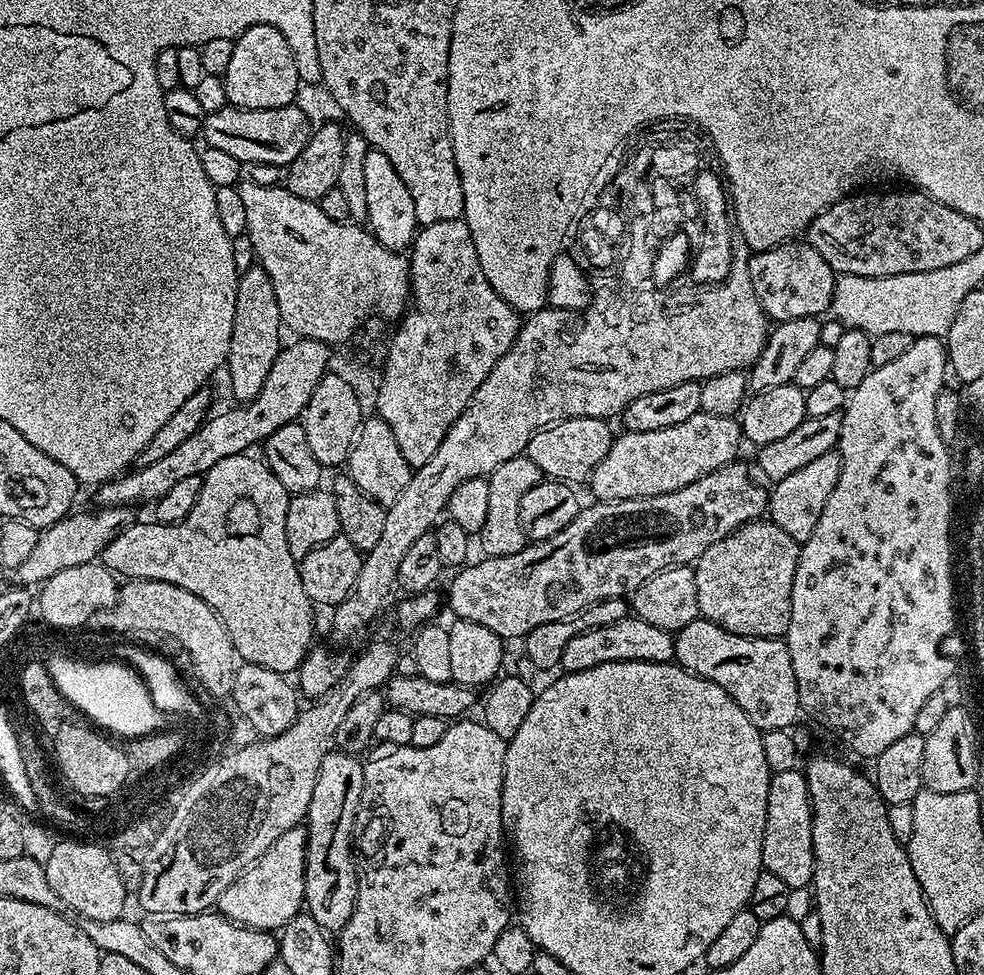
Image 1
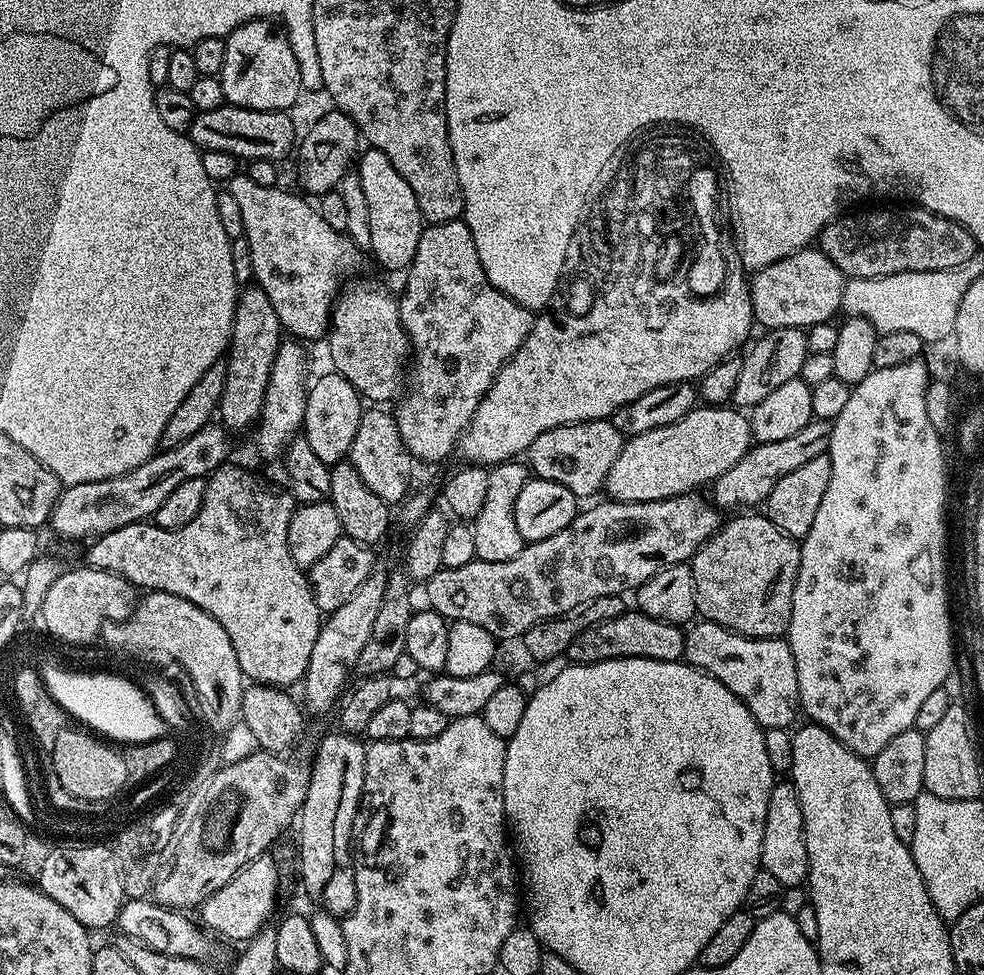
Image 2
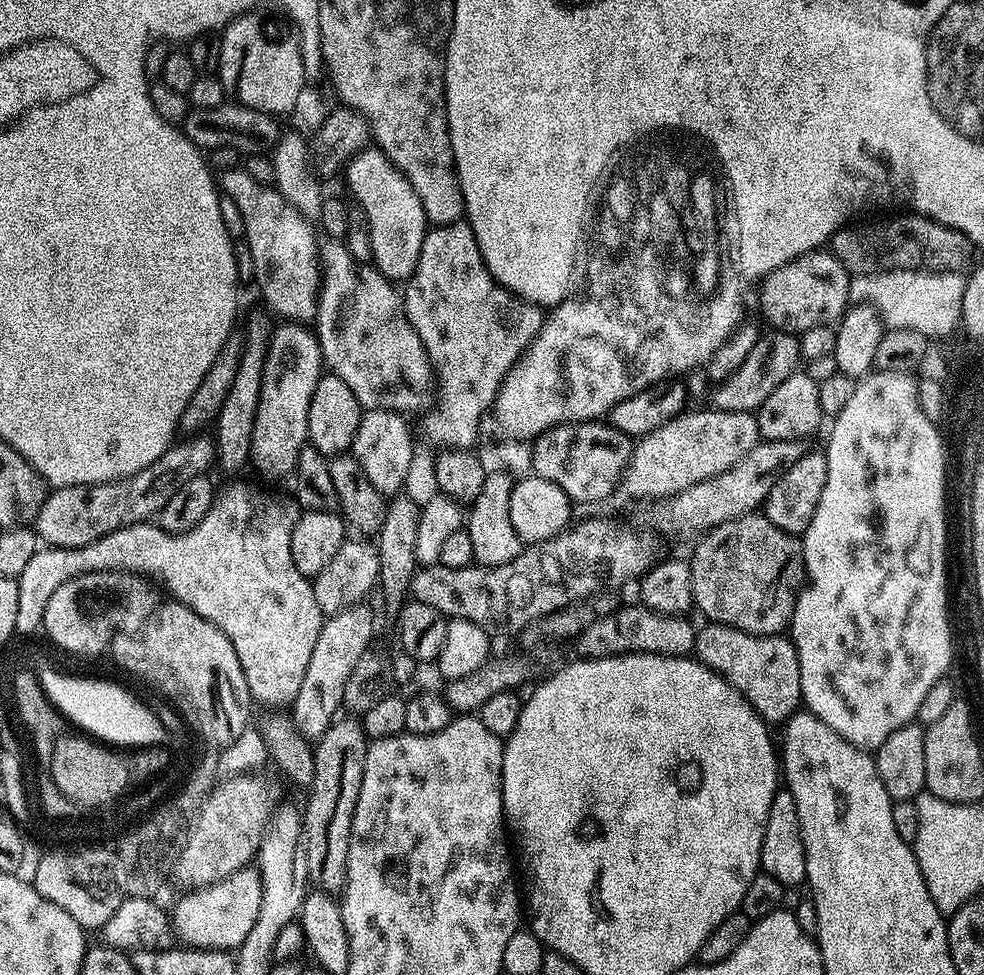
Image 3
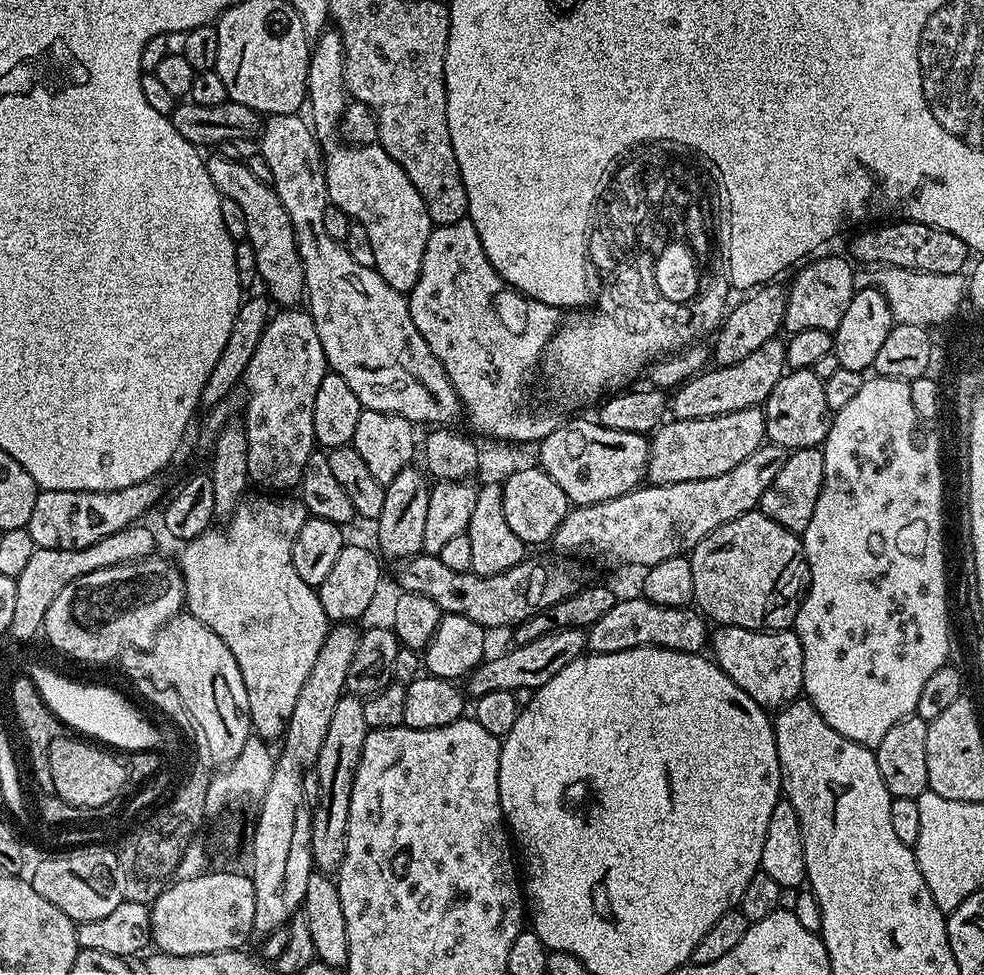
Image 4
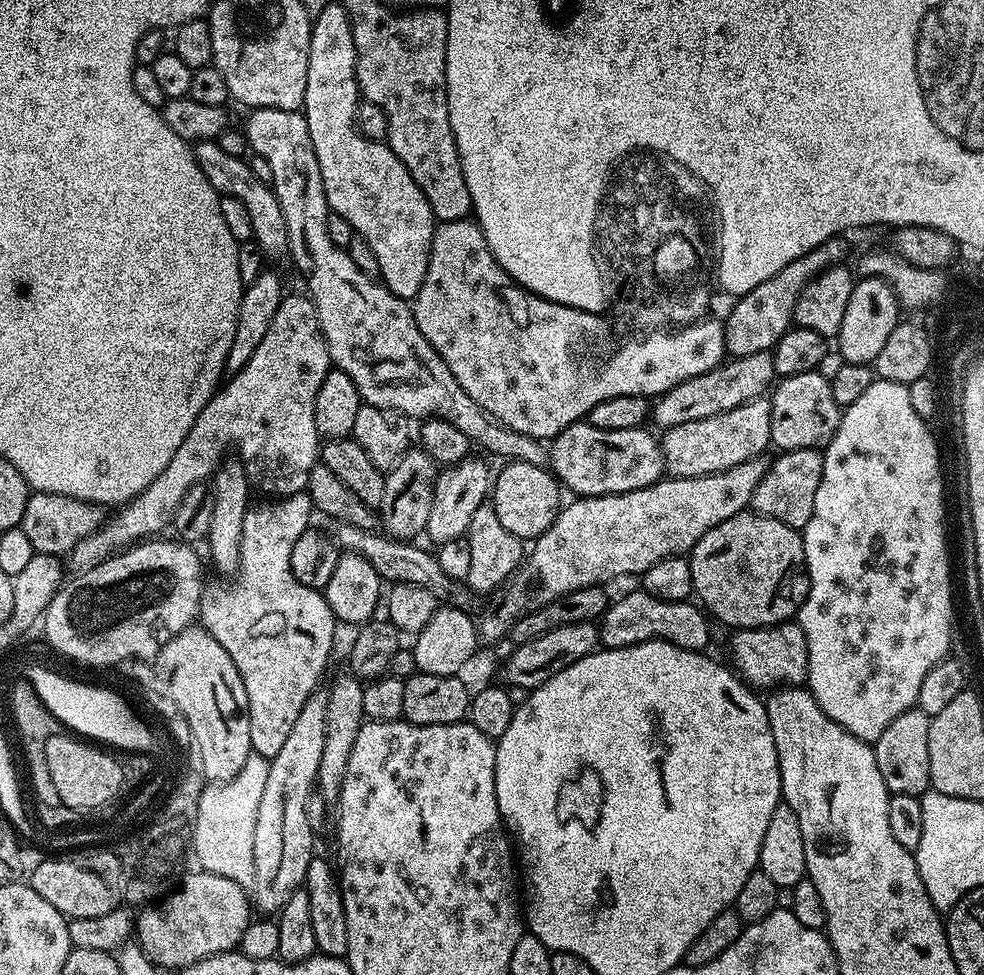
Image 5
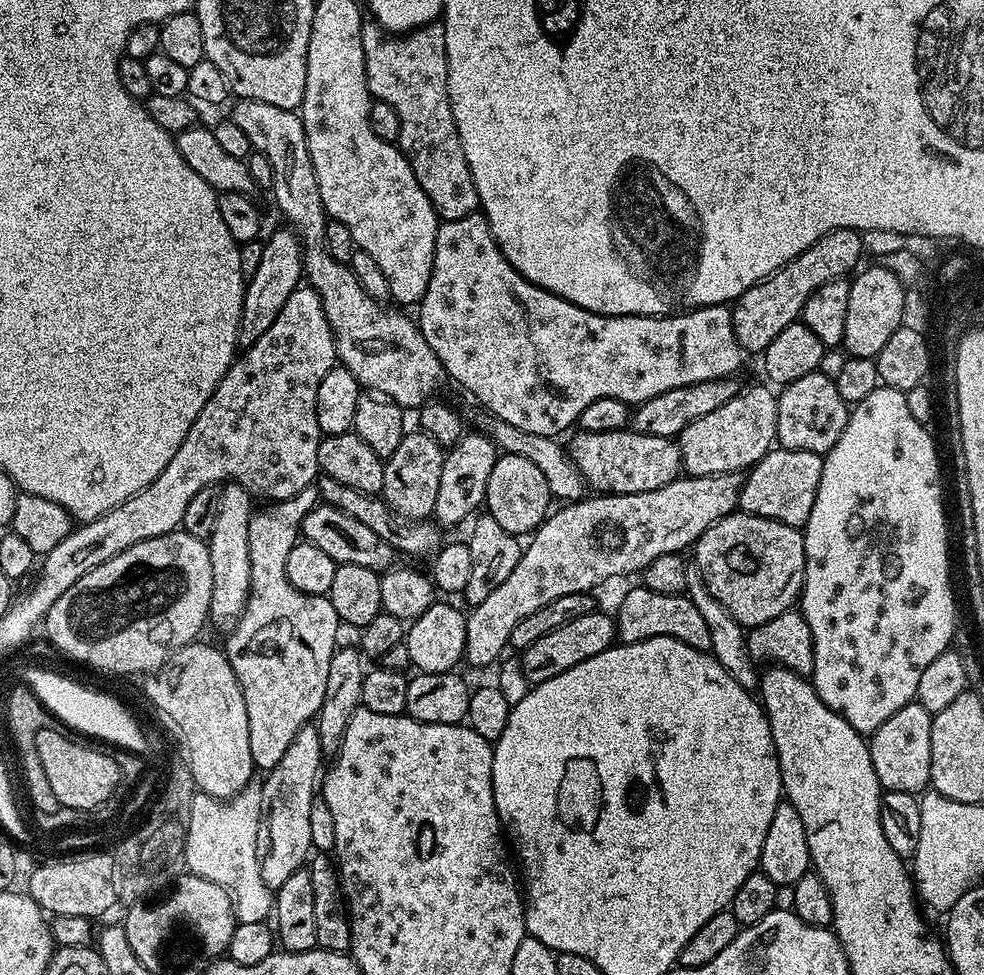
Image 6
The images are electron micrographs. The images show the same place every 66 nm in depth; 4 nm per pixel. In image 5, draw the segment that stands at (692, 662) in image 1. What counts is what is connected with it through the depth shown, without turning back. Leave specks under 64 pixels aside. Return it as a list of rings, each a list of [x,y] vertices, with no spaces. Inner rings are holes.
[[[799,623],[772,624],[768,628],[742,628],[733,631],[731,635],[731,663],[740,679],[753,689],[775,690],[785,686],[800,686],[807,681],[806,634],[801,630]]]

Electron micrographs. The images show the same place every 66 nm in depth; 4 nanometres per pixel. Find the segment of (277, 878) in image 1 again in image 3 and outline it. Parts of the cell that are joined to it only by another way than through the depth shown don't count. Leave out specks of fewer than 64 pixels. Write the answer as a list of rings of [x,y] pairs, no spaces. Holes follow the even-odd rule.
[[[249,866],[205,888],[185,891],[183,895],[184,897],[170,908],[172,930],[179,943],[190,948],[236,950],[242,942],[246,942],[246,934],[250,934],[250,926],[254,926],[254,918],[258,918],[258,908],[262,906],[262,878],[255,867]]]

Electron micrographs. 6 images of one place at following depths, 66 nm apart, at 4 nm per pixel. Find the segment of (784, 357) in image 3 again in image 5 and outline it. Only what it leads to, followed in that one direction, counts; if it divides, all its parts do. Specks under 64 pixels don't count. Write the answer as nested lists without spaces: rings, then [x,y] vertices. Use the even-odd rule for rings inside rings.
[[[771,351],[725,359],[714,370],[706,370],[706,374],[698,374],[698,378],[686,378],[686,382],[678,382],[678,386],[655,397],[650,408],[651,423],[656,423],[660,430],[667,430],[682,426],[682,422],[698,422],[698,418],[726,414],[726,410],[734,410],[734,406],[761,399],[776,379]]]

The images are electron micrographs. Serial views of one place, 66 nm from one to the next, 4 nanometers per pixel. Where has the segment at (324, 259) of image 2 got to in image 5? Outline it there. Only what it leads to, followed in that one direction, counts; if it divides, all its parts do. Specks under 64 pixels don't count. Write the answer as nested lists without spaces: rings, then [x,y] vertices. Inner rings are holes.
[[[201,140],[195,145],[194,151],[198,166],[202,174],[206,174],[210,186],[214,186],[221,196],[233,196],[246,206],[250,214],[252,239],[264,251],[265,257],[285,255],[288,252],[288,231],[286,218],[282,218],[282,206],[278,206],[278,198],[271,187],[264,184],[258,174],[254,174],[251,163],[234,154],[226,154],[216,140]]]

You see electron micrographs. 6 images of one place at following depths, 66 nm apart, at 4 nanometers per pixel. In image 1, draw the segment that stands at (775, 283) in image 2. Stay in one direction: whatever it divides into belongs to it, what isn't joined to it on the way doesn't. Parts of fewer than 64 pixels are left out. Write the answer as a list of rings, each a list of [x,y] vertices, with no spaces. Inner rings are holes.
[[[807,242],[779,244],[765,252],[749,255],[748,273],[754,294],[769,321],[823,317],[831,309],[837,273]],[[800,243],[800,244],[796,244]],[[823,312],[825,312],[823,314]]]

